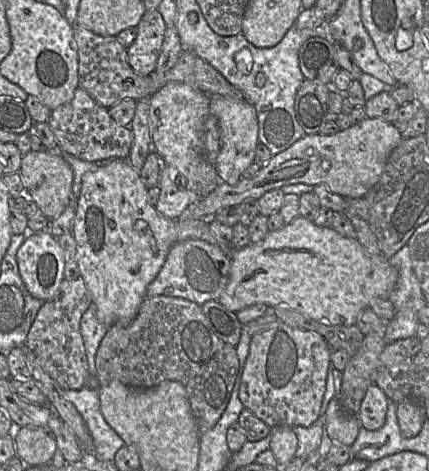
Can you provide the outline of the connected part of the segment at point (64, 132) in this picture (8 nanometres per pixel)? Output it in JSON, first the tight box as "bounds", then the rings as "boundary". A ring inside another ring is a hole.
{"bounds":[47,86,133,162],"boundary":[[[81,86],[75,90],[70,102],[51,111],[47,123],[61,149],[78,159],[96,162],[129,157],[133,140],[131,129],[116,123],[109,109],[98,104]]]}

